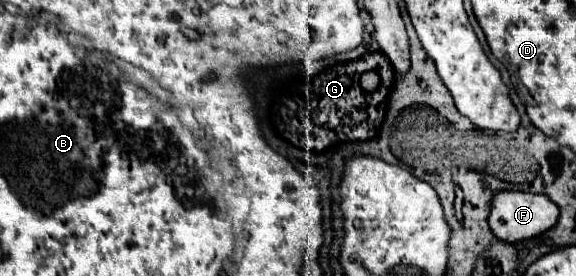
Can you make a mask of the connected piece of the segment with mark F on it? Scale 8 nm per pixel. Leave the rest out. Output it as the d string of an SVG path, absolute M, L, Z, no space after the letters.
M501 191L493 197L489 227L497 239L505 243L517 243L549 231L557 223L557 217L559 217L559 209L547 195L533 195L523 191Z

